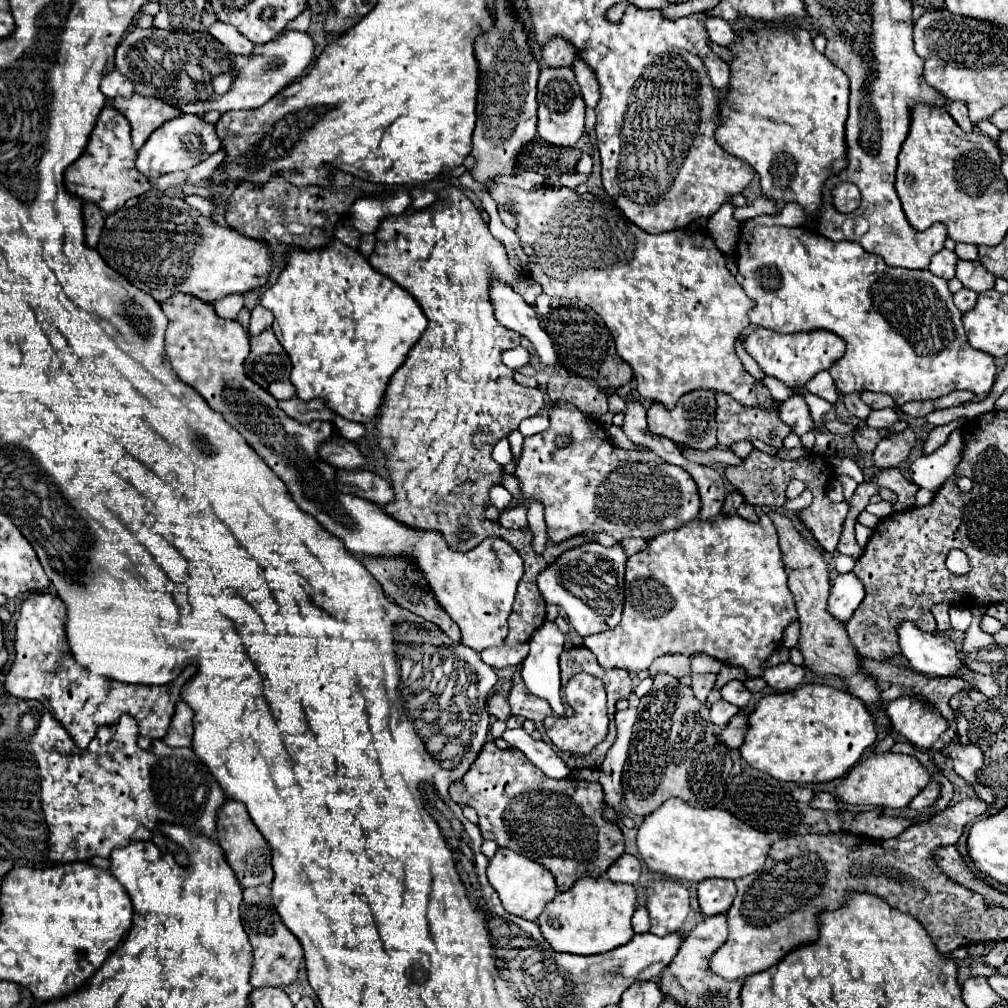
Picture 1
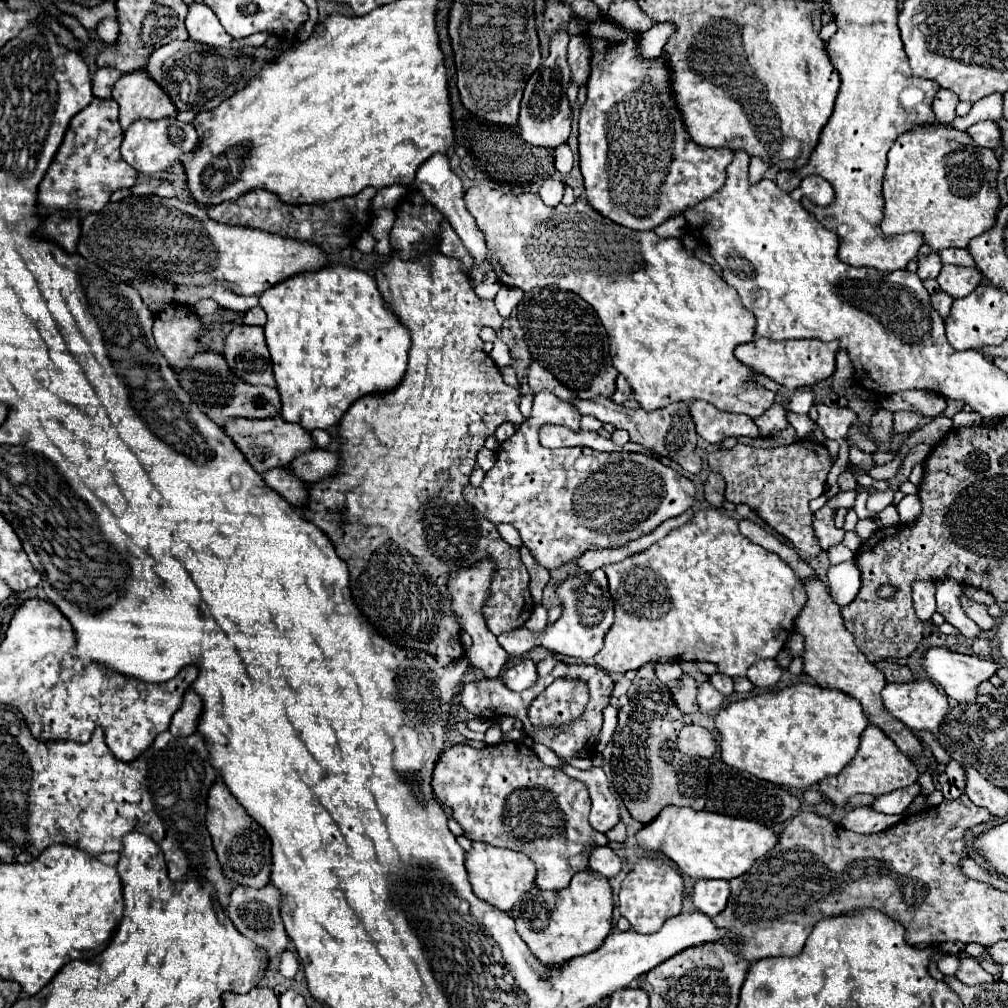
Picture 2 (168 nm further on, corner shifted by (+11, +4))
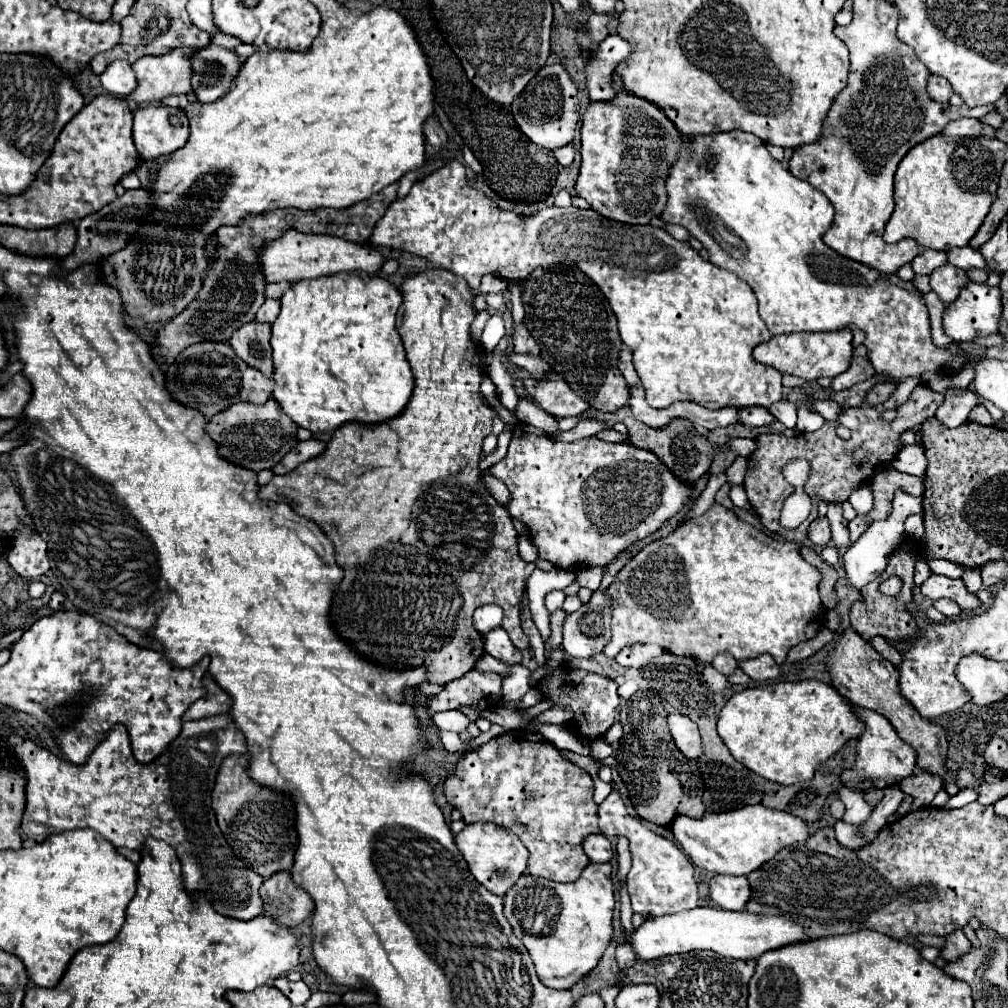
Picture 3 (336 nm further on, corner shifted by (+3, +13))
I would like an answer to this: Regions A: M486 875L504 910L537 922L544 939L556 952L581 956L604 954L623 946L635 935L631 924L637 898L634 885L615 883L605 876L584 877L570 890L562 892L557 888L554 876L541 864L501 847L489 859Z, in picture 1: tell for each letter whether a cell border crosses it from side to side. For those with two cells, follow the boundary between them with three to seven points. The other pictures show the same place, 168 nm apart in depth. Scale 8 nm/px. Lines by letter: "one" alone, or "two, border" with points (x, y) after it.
A: two, border (559, 891), (537, 917), (537, 921)

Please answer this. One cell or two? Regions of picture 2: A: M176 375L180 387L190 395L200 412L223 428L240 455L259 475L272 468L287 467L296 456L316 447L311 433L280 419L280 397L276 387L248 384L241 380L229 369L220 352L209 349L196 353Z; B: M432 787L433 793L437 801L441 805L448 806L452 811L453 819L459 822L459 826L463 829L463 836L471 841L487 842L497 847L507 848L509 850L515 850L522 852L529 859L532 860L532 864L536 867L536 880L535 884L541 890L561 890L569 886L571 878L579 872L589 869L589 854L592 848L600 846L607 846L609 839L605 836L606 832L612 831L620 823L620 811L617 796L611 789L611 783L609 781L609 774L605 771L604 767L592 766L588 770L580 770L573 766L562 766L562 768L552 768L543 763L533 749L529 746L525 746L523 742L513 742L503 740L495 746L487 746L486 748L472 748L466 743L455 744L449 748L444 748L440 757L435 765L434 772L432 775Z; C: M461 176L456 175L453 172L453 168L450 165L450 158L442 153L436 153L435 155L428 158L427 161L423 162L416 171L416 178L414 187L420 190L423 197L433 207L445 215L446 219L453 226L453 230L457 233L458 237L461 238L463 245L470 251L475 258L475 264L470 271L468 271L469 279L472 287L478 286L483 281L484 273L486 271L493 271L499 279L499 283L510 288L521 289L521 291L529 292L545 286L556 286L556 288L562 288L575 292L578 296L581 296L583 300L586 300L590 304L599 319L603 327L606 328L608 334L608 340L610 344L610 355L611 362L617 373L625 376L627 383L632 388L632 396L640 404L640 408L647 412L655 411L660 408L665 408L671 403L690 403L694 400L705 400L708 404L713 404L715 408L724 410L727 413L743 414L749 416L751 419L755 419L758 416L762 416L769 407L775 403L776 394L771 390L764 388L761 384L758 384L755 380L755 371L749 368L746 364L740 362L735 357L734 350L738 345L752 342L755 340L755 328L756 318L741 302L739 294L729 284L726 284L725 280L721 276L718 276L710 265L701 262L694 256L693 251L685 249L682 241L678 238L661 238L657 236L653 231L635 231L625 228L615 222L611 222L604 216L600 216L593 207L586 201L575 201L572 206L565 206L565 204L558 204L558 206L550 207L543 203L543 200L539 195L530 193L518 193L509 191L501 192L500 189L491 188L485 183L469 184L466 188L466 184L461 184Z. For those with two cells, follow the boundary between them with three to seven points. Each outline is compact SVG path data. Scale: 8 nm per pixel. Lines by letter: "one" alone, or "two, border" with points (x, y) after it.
A: two, border (278, 416), (262, 418), (239, 416), (227, 419), (220, 425)
B: two, border (561, 768), (585, 786), (591, 802), (588, 823), (596, 831), (604, 834)
C: two, border (465, 187), (463, 191), (464, 206), (482, 234), (485, 245), (485, 259), (492, 270)

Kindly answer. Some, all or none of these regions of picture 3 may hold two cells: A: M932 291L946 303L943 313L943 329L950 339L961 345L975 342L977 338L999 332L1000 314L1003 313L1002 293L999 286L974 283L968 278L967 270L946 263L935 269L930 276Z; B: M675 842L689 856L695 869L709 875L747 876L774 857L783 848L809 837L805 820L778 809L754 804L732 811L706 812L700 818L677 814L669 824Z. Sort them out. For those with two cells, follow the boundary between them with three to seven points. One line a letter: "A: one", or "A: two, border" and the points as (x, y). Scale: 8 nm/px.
A: two, border (972, 282), (969, 282), (953, 300), (946, 304)
B: one

